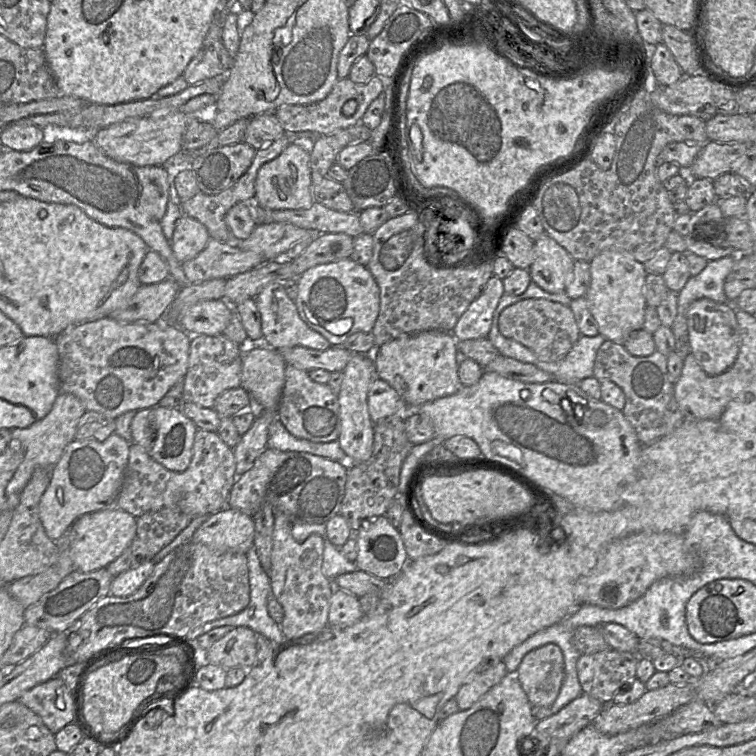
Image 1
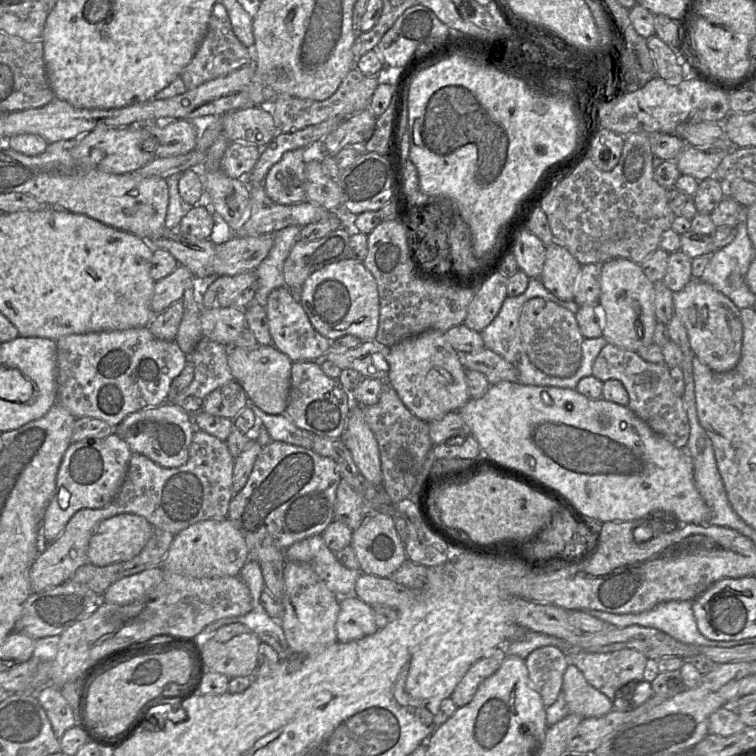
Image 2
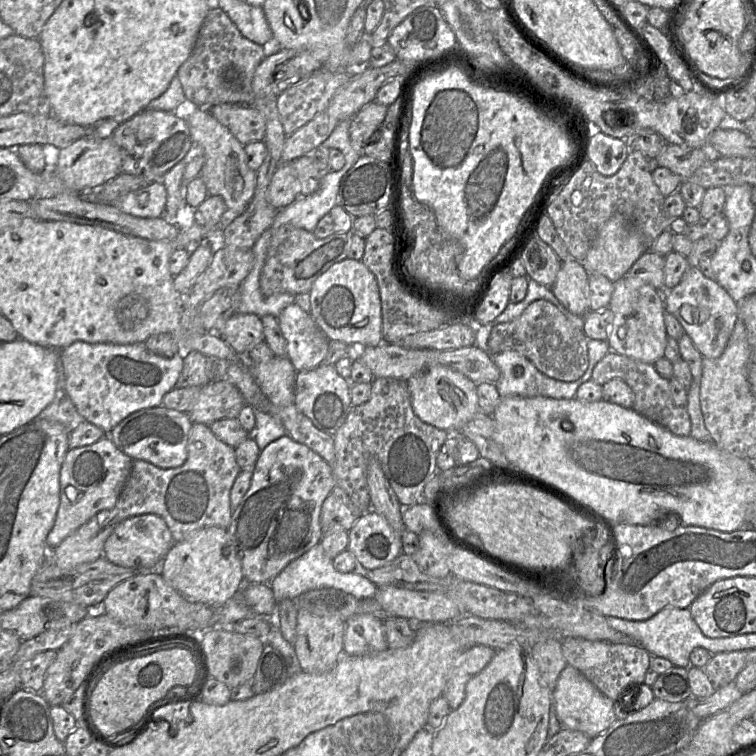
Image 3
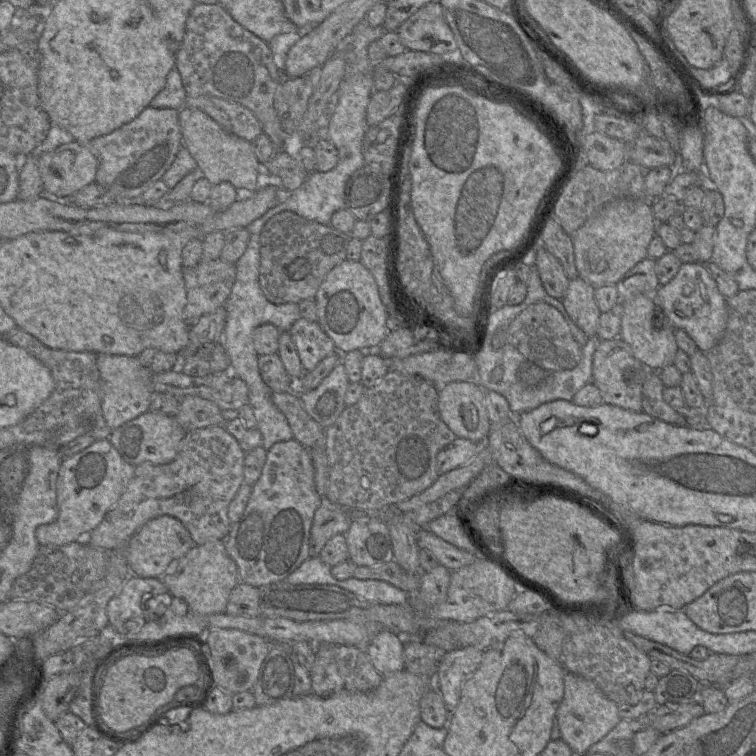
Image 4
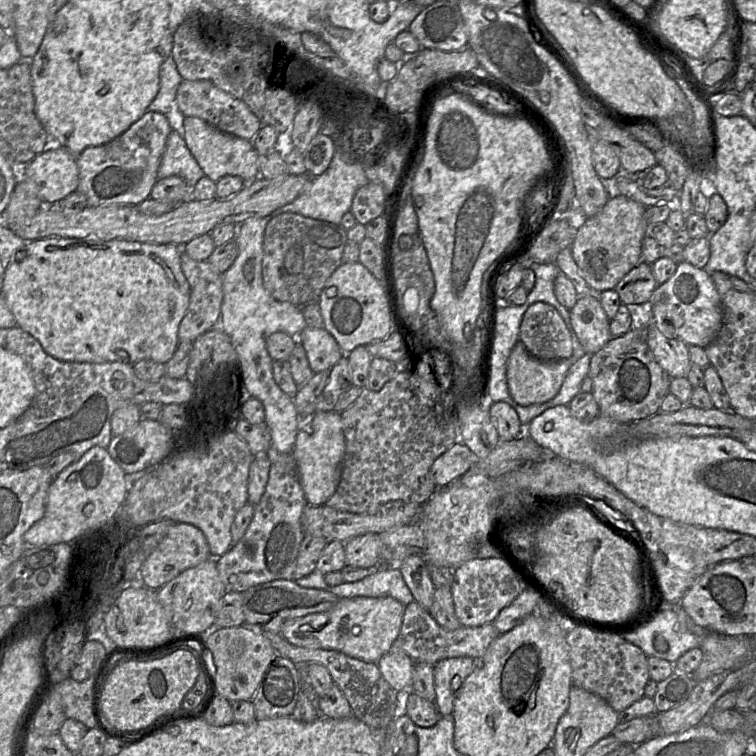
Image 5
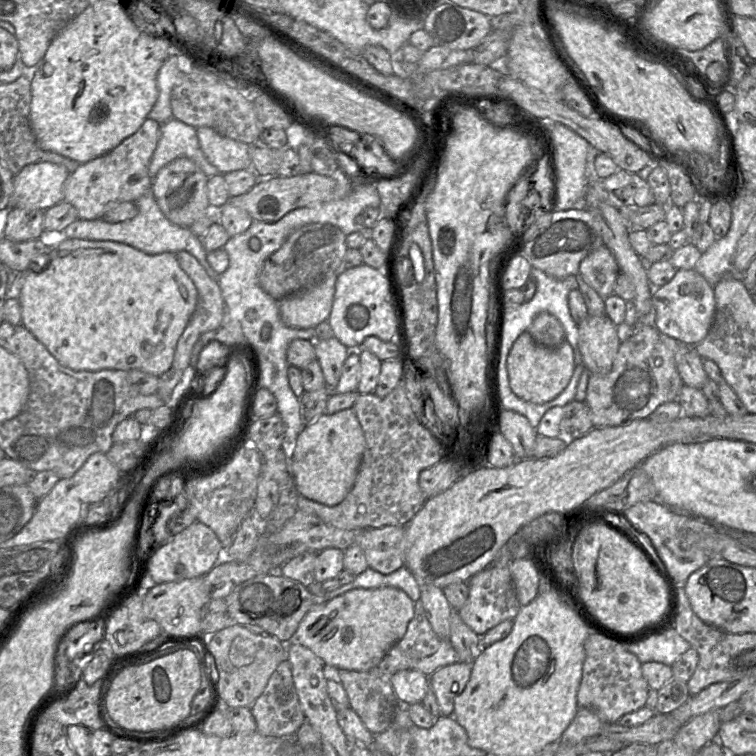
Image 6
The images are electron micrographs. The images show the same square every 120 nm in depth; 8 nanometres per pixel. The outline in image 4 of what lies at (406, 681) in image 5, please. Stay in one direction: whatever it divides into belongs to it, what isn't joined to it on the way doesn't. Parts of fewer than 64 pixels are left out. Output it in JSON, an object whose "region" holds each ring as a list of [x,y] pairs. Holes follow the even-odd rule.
{"region":[[[383,629],[365,649],[374,668],[383,676],[405,669],[403,644],[397,633]]]}

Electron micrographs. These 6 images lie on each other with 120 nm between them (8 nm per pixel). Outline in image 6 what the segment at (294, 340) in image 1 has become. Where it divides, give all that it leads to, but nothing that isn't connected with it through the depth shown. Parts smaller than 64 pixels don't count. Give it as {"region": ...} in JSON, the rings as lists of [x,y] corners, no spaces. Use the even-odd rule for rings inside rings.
{"region":[[[336,337],[314,341],[318,360],[329,389],[334,389],[340,379],[342,368],[348,357],[348,348]]]}

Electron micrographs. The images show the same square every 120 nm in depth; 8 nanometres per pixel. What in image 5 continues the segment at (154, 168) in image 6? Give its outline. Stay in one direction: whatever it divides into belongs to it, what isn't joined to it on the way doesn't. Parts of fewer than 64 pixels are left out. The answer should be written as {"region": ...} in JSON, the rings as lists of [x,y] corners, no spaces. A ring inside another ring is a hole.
{"region":[[[173,129],[167,138],[158,169],[158,179],[179,176],[193,188],[204,175],[181,133]]]}

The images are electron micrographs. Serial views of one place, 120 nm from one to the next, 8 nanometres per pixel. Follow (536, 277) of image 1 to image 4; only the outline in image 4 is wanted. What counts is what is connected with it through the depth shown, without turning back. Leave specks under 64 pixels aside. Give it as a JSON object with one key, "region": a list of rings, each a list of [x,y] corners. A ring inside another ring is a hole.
{"region":[[[578,276],[569,281],[562,298],[568,315],[587,337],[596,337],[601,315],[595,301],[594,290],[586,280]]]}

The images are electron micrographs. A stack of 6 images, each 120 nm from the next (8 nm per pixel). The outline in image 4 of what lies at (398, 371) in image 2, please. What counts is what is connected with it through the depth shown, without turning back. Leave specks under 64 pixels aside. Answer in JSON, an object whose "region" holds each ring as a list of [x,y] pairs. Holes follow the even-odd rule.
{"region":[[[476,381],[452,382],[439,388],[438,410],[457,438],[483,443],[490,430],[485,390]]]}

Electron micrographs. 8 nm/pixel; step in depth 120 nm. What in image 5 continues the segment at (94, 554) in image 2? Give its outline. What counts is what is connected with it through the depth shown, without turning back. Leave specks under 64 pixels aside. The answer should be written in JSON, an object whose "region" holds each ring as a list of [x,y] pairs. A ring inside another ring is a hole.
{"region":[[[176,522],[142,563],[142,578],[147,587],[159,590],[184,570],[195,567],[210,557],[212,556],[204,533],[192,524]]]}

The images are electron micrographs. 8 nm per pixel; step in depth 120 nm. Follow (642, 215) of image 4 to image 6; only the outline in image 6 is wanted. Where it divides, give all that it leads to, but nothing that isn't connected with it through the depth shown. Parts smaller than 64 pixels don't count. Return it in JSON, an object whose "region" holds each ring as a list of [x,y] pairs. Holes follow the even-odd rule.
{"region":[[[605,245],[588,254],[579,266],[579,274],[603,299],[614,294],[619,273],[618,264]]]}

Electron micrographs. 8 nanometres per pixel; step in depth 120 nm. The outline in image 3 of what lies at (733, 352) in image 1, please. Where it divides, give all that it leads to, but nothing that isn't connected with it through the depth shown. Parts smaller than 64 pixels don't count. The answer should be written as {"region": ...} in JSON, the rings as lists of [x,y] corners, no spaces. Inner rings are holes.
{"region":[[[690,265],[673,289],[663,292],[664,309],[679,321],[703,358],[716,359],[722,355],[738,319],[737,303],[716,280],[703,275]]]}

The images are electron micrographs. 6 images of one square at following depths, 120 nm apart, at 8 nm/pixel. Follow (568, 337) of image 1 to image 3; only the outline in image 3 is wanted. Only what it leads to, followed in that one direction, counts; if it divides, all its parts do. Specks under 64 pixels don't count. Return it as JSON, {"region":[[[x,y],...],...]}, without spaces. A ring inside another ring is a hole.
{"region":[[[535,300],[515,320],[493,327],[488,346],[493,353],[514,350],[524,355],[546,376],[563,382],[579,379],[588,367],[587,337],[565,317],[556,306],[547,300]]]}

